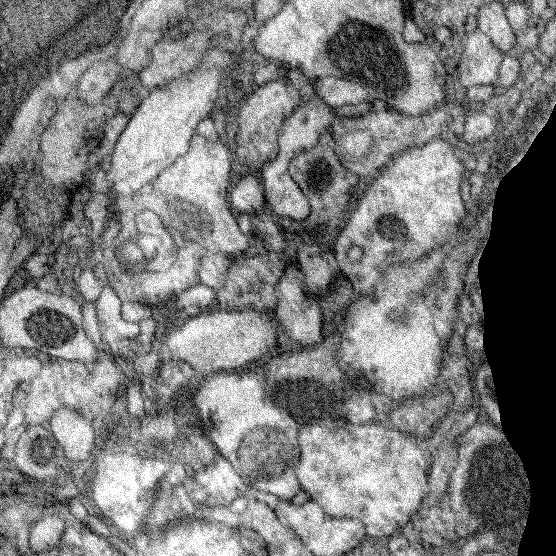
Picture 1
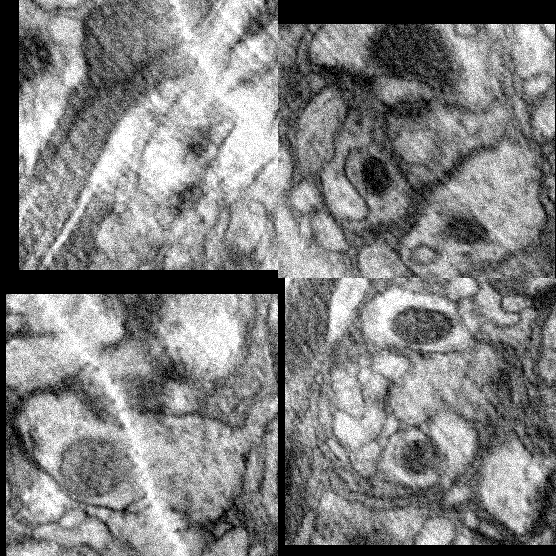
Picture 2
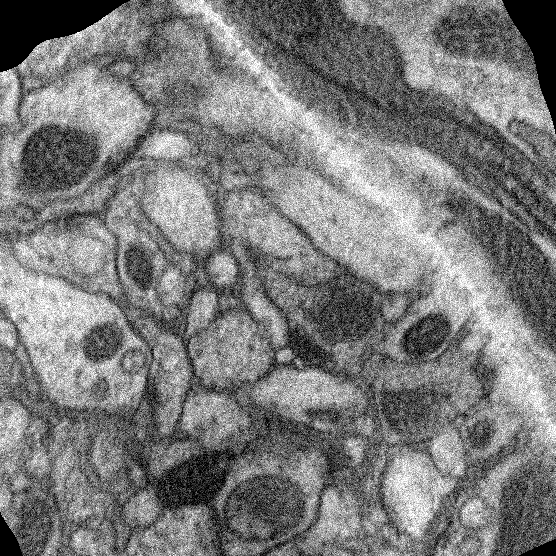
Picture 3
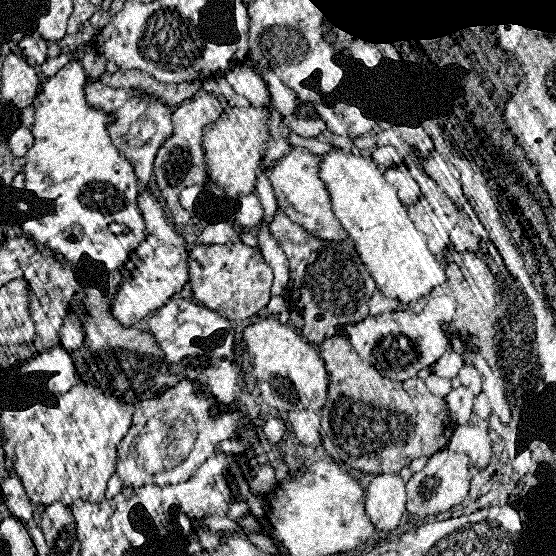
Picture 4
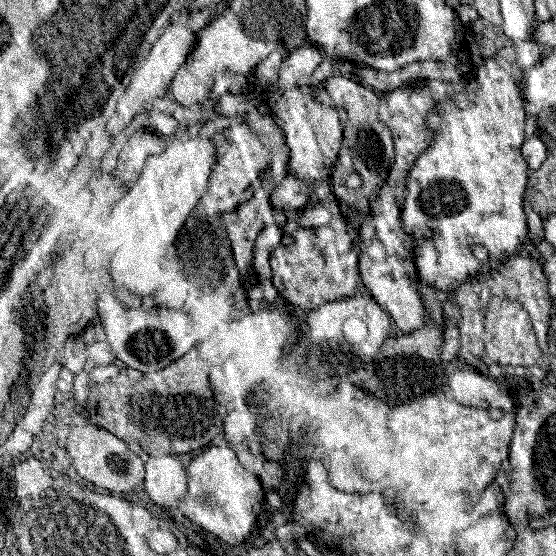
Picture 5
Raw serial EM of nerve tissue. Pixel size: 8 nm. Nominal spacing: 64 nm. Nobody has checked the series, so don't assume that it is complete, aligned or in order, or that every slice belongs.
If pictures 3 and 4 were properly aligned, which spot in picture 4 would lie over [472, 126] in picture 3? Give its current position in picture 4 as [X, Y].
[532, 182]

